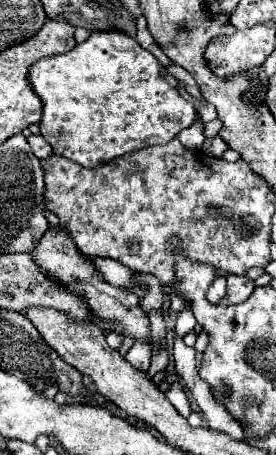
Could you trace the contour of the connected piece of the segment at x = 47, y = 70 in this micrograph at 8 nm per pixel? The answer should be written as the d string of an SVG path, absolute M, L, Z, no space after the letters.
M95 32L67 54L37 60L27 72L33 92L43 102L43 116L39 122L41 136L53 146L55 154L85 168L99 168L123 154L167 144L181 130L193 124L197 116L195 104L183 100L177 86L169 84L165 76L169 76L169 72L157 62L157 58L123 32Z

